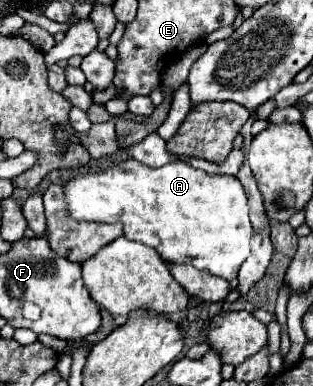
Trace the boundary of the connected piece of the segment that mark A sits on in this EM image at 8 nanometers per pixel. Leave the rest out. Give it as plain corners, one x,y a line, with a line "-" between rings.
125,160
113,164
105,170
79,172
69,178
63,186
67,212
75,220
83,222
101,222
101,224
123,224
123,236
127,240
143,242
155,248
165,264
191,264
199,270
209,270
215,276
233,280
241,262
249,256
249,238
253,226
249,222
247,194
241,182
235,176
205,174
189,166
187,162
175,160
161,168
149,168
137,160

